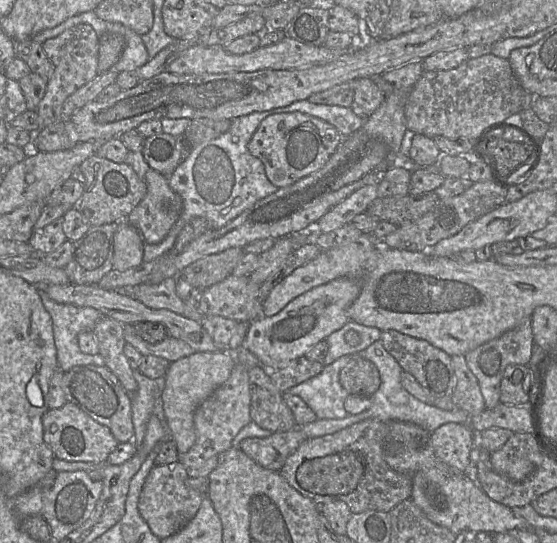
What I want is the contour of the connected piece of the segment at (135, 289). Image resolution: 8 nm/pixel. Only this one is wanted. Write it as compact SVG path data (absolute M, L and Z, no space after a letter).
M167 278L158 284L147 282L117 290L149 308L167 309L183 317L200 322L204 315L198 308L197 298L182 300L176 294L176 278Z

